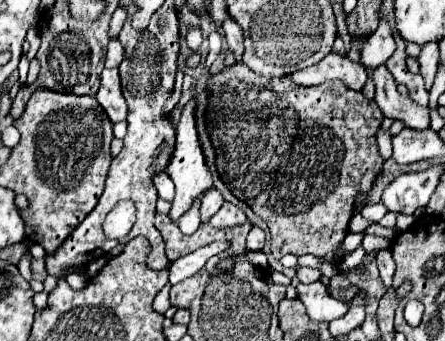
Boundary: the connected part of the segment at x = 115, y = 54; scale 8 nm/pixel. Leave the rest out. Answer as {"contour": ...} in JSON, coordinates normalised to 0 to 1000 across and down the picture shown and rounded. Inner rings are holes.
{"contour":[[[252,109],[243,126],[243,155],[238,155],[238,196],[265,196],[279,173],[279,144],[265,109]]]}

